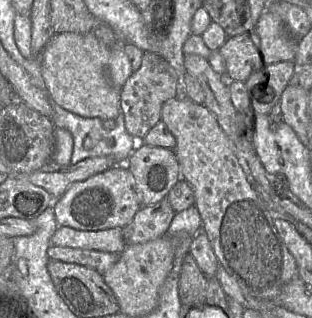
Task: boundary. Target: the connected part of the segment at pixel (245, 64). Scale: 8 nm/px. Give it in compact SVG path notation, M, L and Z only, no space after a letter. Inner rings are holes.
M254 29L229 37L218 51L224 60L228 81L240 81L244 83L251 74L262 69L265 65L260 53L260 38Z

